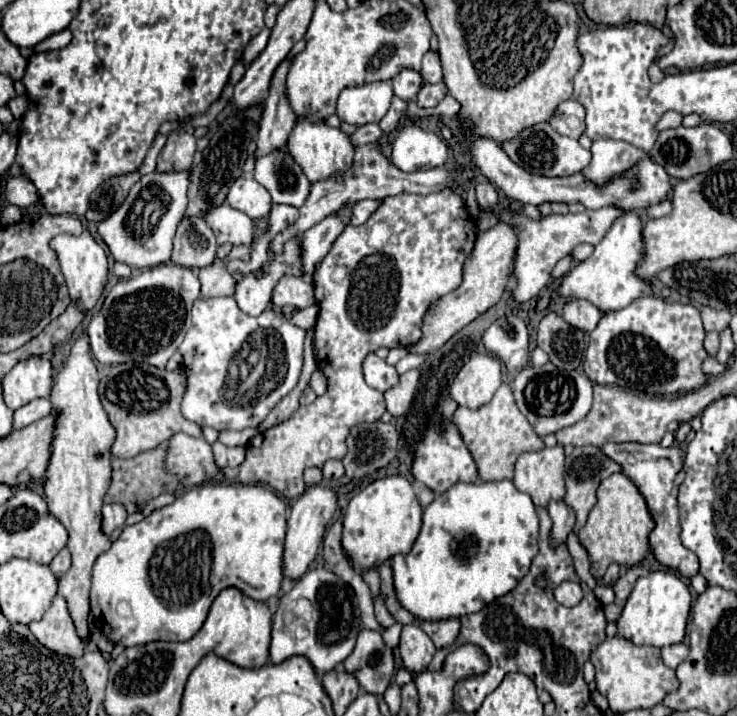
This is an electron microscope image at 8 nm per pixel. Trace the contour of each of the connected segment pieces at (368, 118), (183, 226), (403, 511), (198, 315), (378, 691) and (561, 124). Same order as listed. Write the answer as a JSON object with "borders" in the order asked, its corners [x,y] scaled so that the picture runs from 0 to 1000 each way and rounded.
{"borders":[[[[503,115],[493,120],[474,120],[463,128],[457,140],[457,162],[482,176],[493,176],[501,170],[514,170],[531,142],[533,126],[528,115]]],[[[259,302],[243,310],[235,332],[235,358],[232,358],[237,369],[256,374],[284,372],[284,366],[289,366],[292,352],[294,338],[289,332],[289,321],[281,316],[275,302]]],[[[522,665],[503,673],[495,684],[476,696],[465,723],[465,765],[479,791],[498,796],[517,791],[522,779],[533,779],[541,771],[552,774],[571,740],[571,718],[571,704],[550,665]]],[[[316,413],[267,416],[262,425],[262,455],[243,483],[254,520],[254,547],[246,561],[251,584],[297,603],[351,595],[370,567],[376,567],[376,561],[403,539],[411,511],[411,475],[414,461],[395,453],[379,433],[362,430],[357,439],[343,444],[324,433]]],[[[490,880],[479,911],[465,925],[468,936],[484,941],[490,961],[501,969],[517,972],[531,955],[536,939],[536,916],[528,902],[522,902],[514,883]]],[[[767,140],[756,148],[745,173],[764,190],[786,193],[794,184],[794,151],[783,140]]]]}

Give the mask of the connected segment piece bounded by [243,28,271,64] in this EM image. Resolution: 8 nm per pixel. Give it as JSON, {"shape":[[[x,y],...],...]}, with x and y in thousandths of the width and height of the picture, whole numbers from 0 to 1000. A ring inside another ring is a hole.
{"shape":[[[360,39],[360,42],[354,42],[354,45],[349,47],[349,53],[343,53],[343,56],[338,59],[338,64],[335,64],[332,73],[330,73],[330,87],[332,87],[332,89],[341,89],[341,87],[360,70],[362,56],[365,56],[365,47],[368,47],[368,42]]]}

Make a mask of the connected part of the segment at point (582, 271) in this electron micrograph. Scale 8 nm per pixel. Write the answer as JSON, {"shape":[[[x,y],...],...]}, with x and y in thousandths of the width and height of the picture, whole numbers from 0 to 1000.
{"shape":[[[848,293],[848,299],[832,310],[821,332],[807,344],[807,352],[794,366],[786,366],[769,385],[764,385],[758,411],[764,416],[794,416],[805,422],[815,436],[840,433],[843,427],[859,422],[859,416],[886,411],[883,399],[875,391],[864,388],[864,383],[859,383],[859,372],[870,366],[872,355],[870,318],[872,313],[867,307],[867,299],[862,293]]]}

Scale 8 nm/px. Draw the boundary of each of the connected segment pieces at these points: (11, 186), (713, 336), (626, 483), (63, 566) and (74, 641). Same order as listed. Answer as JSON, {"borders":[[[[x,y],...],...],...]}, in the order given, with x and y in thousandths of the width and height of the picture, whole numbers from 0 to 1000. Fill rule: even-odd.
{"borders":[[[[12,249],[7,274],[12,285],[20,285],[26,291],[37,291],[50,282],[50,265],[45,265],[45,257],[37,249]]],[[[959,464],[957,466],[957,480],[954,480],[957,492],[962,497],[970,497],[973,489],[976,489],[976,464]]],[[[832,662],[824,670],[818,670],[810,684],[810,704],[802,709],[799,726],[786,743],[786,754],[799,771],[805,802],[810,804],[810,810],[821,802],[829,785],[848,791],[867,788],[881,771],[881,743],[886,737],[889,729],[881,718],[872,690],[848,662]]],[[[85,765],[85,768],[69,782],[69,788],[66,788],[66,793],[72,796],[72,802],[75,802],[77,807],[83,807],[83,804],[94,796],[94,791],[96,791],[96,774],[94,774],[91,765]]],[[[75,832],[61,860],[53,869],[42,869],[39,877],[61,905],[77,913],[110,919],[115,911],[115,899],[102,880],[102,872],[91,855],[91,844],[85,832]]]]}

